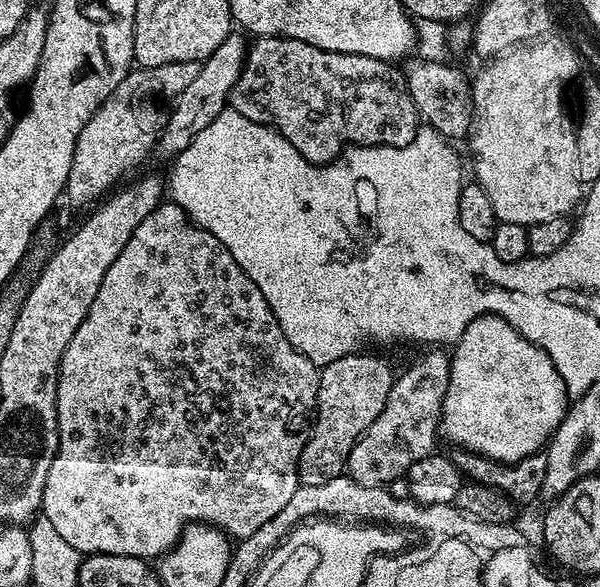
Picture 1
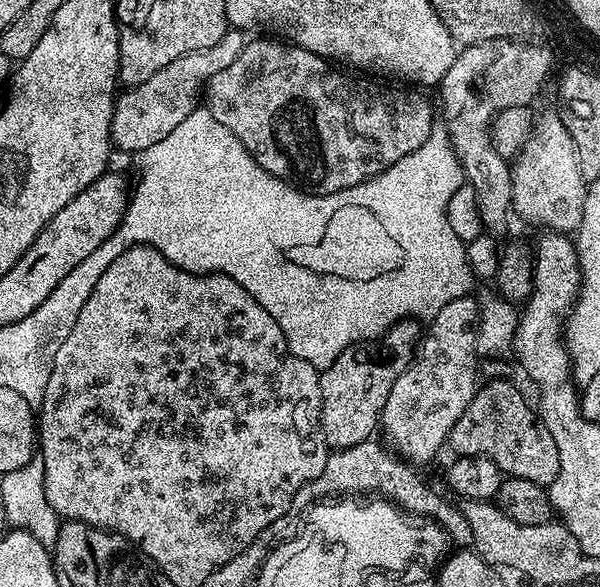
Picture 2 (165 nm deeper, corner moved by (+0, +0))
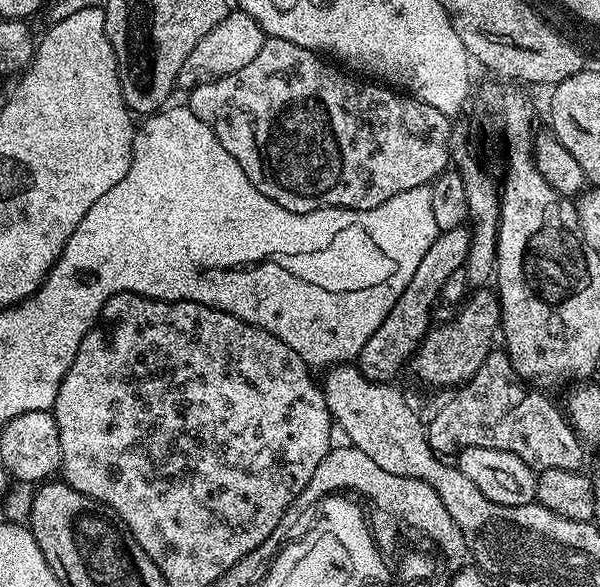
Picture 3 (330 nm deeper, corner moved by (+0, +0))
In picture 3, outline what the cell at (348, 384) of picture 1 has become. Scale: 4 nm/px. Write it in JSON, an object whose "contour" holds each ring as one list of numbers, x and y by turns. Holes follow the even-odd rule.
{"contour":[[467,227,446,230,440,232,436,241,430,246,430,250,426,250,422,262,418,262,418,270,414,270,414,278,410,278,410,286,402,290,402,298,394,302,382,326,378,326,378,330,370,334,366,346,362,346,358,357,358,367,360,373,368,380,395,381,400,367,403,364,405,367,411,361,421,340,433,327,432,307,440,300,442,282,446,282,446,278,450,278,454,270,464,267,464,263,468,260,471,237,471,231]]}

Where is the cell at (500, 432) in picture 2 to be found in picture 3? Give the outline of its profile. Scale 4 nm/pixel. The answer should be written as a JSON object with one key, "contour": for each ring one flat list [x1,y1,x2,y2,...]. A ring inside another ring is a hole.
{"contour":[[493,351,492,355,486,358,486,362,482,362,482,366,478,370,478,374,474,374,472,379,466,384,461,384,451,393,452,396,436,413,432,416,432,421,429,419,426,424,426,431,428,434,428,444,434,451,436,451,441,457,448,458,451,454,459,454,463,448,489,448,490,450,506,450,510,454,514,454,518,458,522,458,522,462,526,462,526,466,530,466,533,472,539,474,542,470,570,470,571,472,577,471,581,467,580,463,584,460,584,448,580,436,575,428,569,423,567,415,563,411,560,412,543,396,541,389,536,386,529,387,525,381,521,380,517,376,514,366,508,361,507,355,503,351]]}

